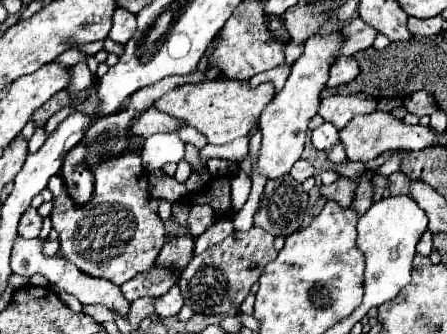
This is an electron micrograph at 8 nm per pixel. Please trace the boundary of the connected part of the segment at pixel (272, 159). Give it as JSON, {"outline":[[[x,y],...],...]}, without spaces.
{"outline":[[[332,31],[322,37],[310,37],[304,43],[304,53],[292,65],[292,71],[290,71],[290,77],[288,77],[284,89],[280,93],[276,93],[276,97],[264,107],[264,111],[260,115],[260,123],[258,123],[260,131],[262,131],[262,149],[260,149],[258,167],[268,179],[288,175],[292,165],[300,159],[308,123],[320,107],[320,93],[326,87],[328,69],[338,59],[342,41],[344,41],[344,37],[340,31]]]}

